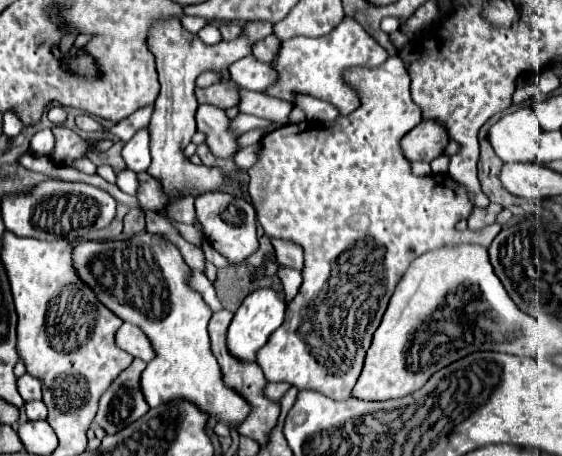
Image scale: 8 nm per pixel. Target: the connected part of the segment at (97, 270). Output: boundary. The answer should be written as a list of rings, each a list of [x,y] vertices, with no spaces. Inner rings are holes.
[[[137,233],[125,241],[81,241],[73,245],[73,269],[95,291],[97,299],[127,323],[137,325],[151,341],[155,359],[141,375],[141,389],[151,407],[185,399],[215,421],[239,427],[251,405],[221,379],[221,367],[209,343],[209,319],[213,311],[189,287],[191,267],[175,243],[163,235]]]

